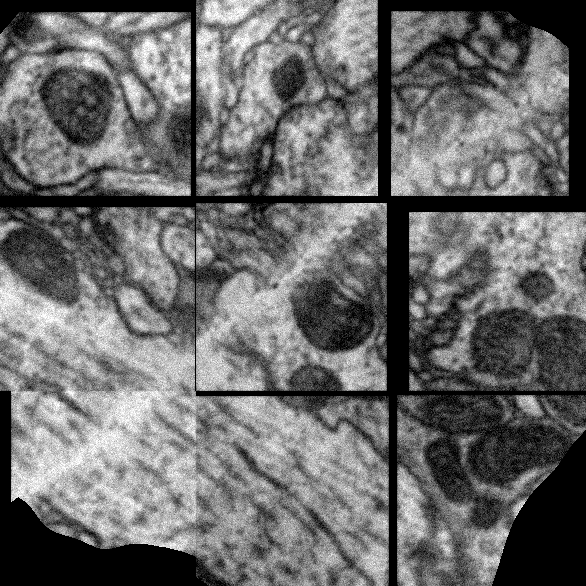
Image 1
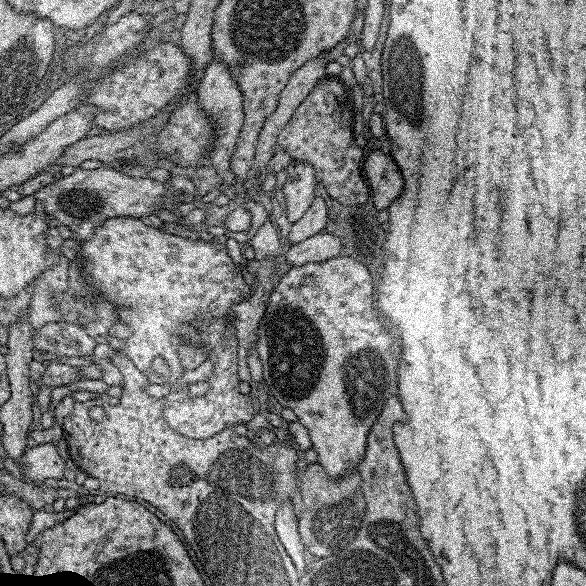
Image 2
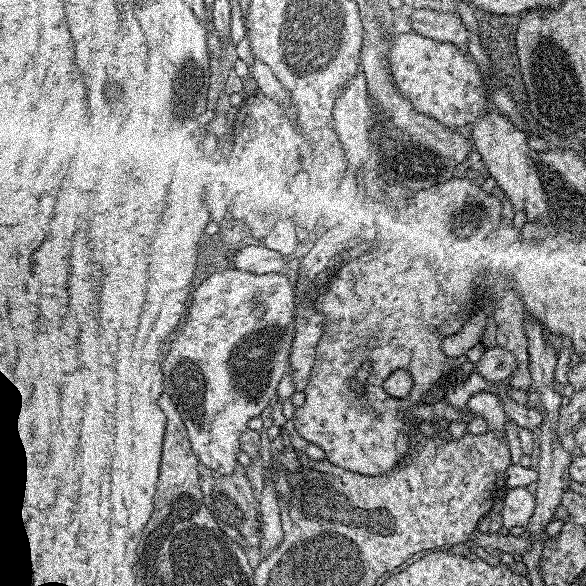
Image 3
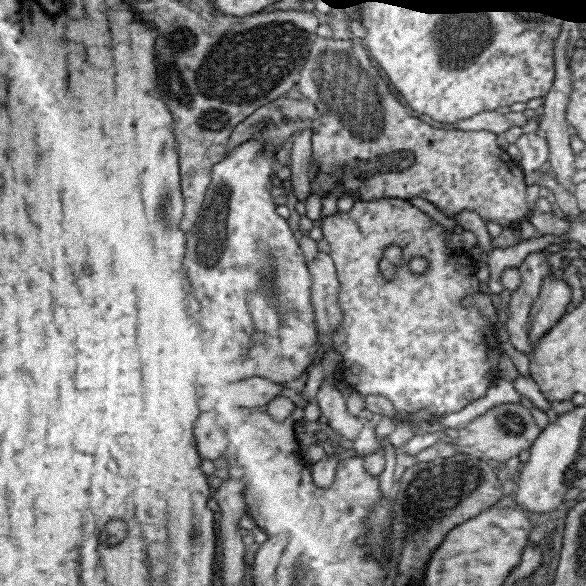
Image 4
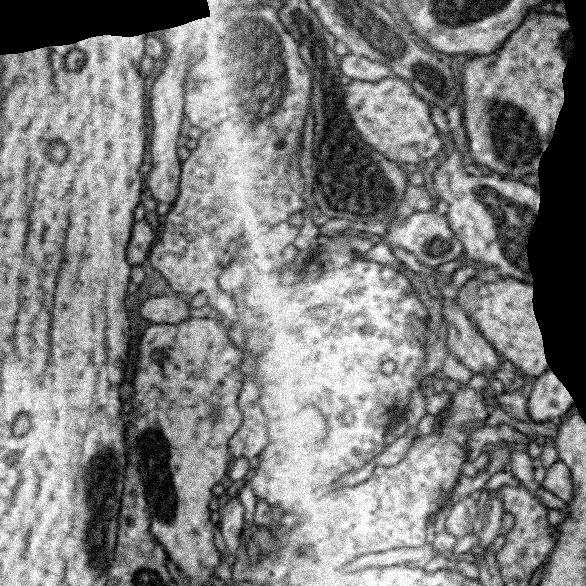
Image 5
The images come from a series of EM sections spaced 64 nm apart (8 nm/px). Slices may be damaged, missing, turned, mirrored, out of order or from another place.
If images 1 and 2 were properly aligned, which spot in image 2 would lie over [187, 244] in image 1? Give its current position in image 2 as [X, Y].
[296, 187]

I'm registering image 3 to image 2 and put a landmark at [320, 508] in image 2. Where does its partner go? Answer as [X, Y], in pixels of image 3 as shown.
[236, 498]

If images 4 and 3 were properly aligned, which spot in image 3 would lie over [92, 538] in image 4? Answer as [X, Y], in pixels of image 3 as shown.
[95, 84]

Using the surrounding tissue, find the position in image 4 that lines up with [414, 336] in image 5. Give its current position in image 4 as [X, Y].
[488, 334]

